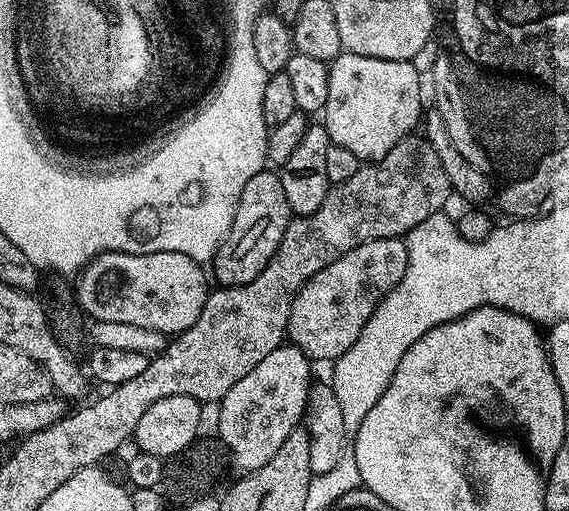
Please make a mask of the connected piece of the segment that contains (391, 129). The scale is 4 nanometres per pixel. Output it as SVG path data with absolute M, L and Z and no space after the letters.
M338 54L327 67L329 98L321 115L321 124L329 132L332 146L353 152L360 163L366 164L381 160L393 144L408 137L418 122L420 125L425 108L425 90L419 87L419 70L415 65L414 61Z

